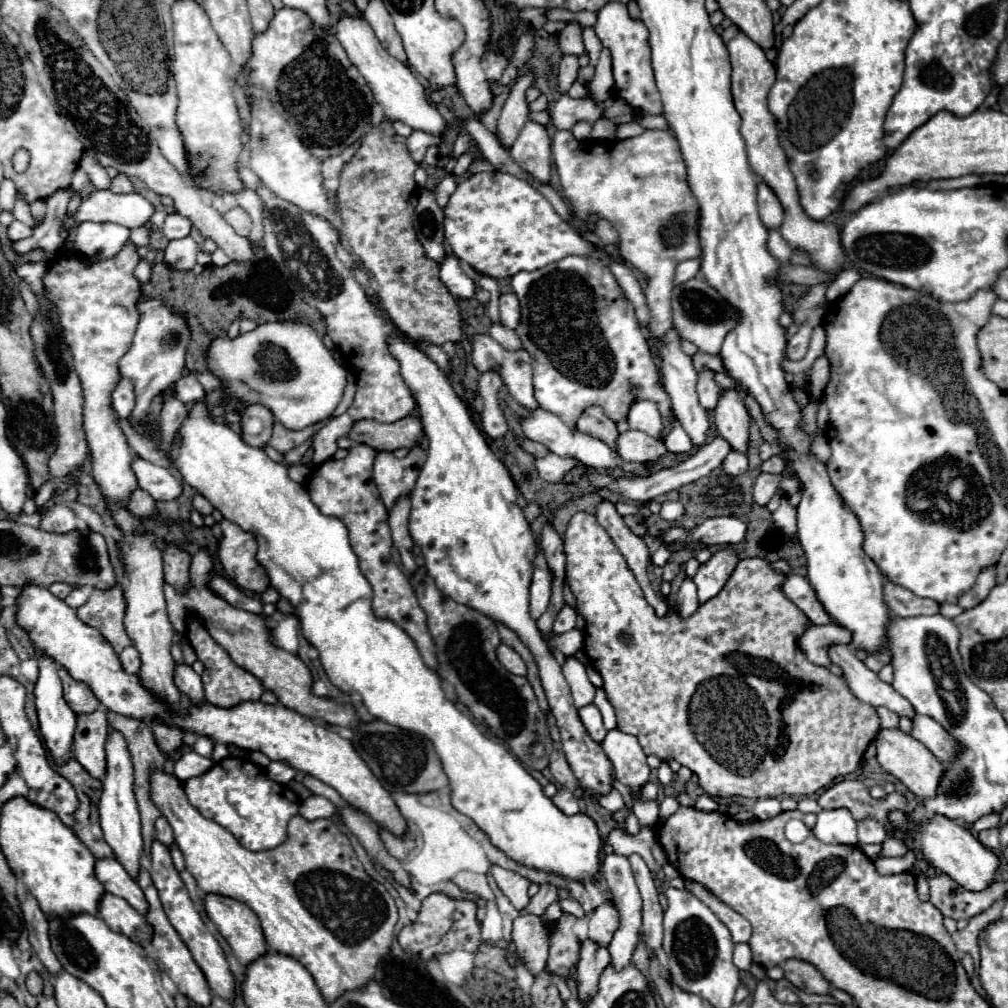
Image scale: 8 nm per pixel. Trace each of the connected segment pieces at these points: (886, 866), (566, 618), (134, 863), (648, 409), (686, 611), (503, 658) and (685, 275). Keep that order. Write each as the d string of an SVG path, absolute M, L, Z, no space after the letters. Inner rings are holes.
M907 852L907 856L903 858L879 858L875 862L875 868L881 876L889 876L889 874L901 874L901 872L907 872L915 862L915 856L913 852Z
M565 604L565 606L559 610L559 614L555 616L553 632L561 634L561 632L567 632L567 630L573 630L573 628L575 628L575 616L577 616L575 608L569 606L569 604Z
M109 730L109 738L105 744L107 750L107 776L103 778L103 792L99 800L99 812L101 812L101 828L105 834L105 842L111 846L115 858L123 864L127 874L137 880L141 870L141 850L143 850L143 838L141 838L141 822L139 822L139 810L133 796L133 764L125 746L125 740L119 732Z
M639 400L629 410L629 426L637 428L657 440L663 440L663 418L659 406L651 400Z
M685 578L685 582L679 588L679 594L677 594L677 614L681 618L689 618L697 608L699 608L697 588L691 582L691 578Z
M499 644L499 646L497 646L497 660L499 660L511 674L525 676L525 664L523 664L521 656L519 656L513 648L509 648L509 646L505 646L505 644Z
M691 258L691 260L683 260L679 266L677 266L677 272L675 272L675 284L677 282L685 282L689 278L695 278L699 272L699 258Z

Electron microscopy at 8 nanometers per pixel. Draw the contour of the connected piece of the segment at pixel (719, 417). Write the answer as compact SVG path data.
M735 390L721 392L719 404L713 410L715 426L719 434L731 444L735 452L741 452L741 454L747 452L749 420L751 420L743 398L745 398L743 392L735 392Z

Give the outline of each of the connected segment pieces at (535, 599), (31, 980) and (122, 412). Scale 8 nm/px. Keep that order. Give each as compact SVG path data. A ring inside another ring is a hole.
M541 550L535 554L535 570L529 586L529 614L533 620L539 620L539 616L545 612L545 606L549 604L549 568L545 566L545 558Z
M37 972L29 974L29 976L27 976L27 990L29 990L29 994L33 994L33 996L41 996L41 988L43 988L43 980L41 980L41 976L39 976Z
M121 378L111 394L111 406L117 418L129 418L133 406L135 406L135 394L133 384L127 378Z

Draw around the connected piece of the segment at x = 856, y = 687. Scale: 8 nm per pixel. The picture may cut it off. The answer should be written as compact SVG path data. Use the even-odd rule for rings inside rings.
M845 644L829 646L829 658L843 670L843 678L849 690L865 704L885 706L899 716L913 716L915 710L907 698L903 698L891 684L879 680L875 672L871 672Z

